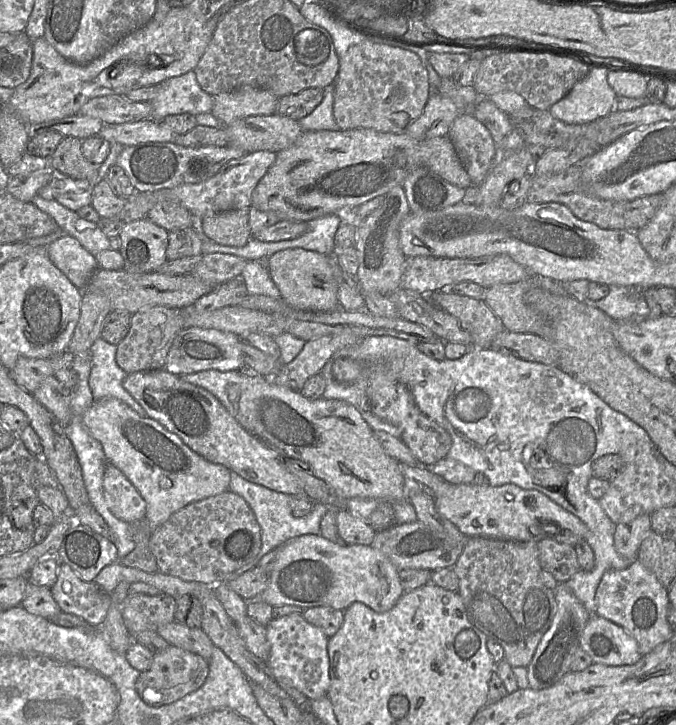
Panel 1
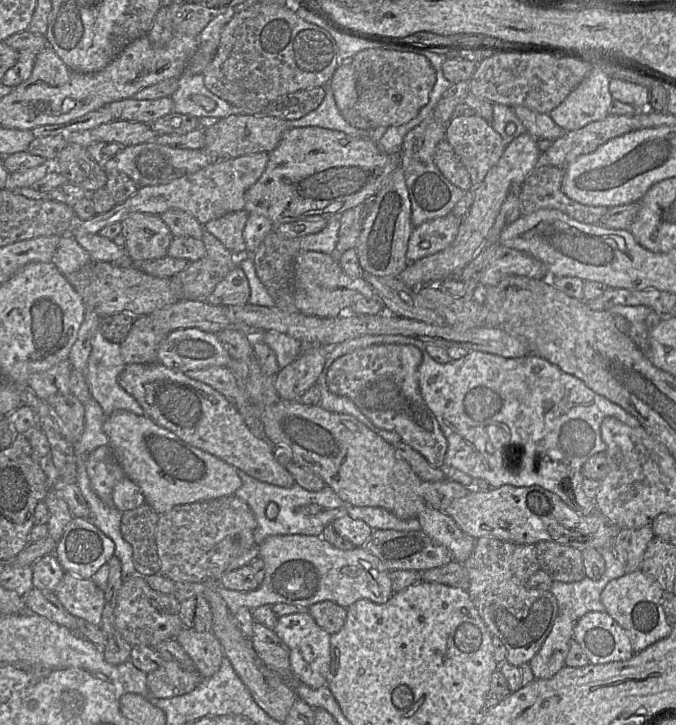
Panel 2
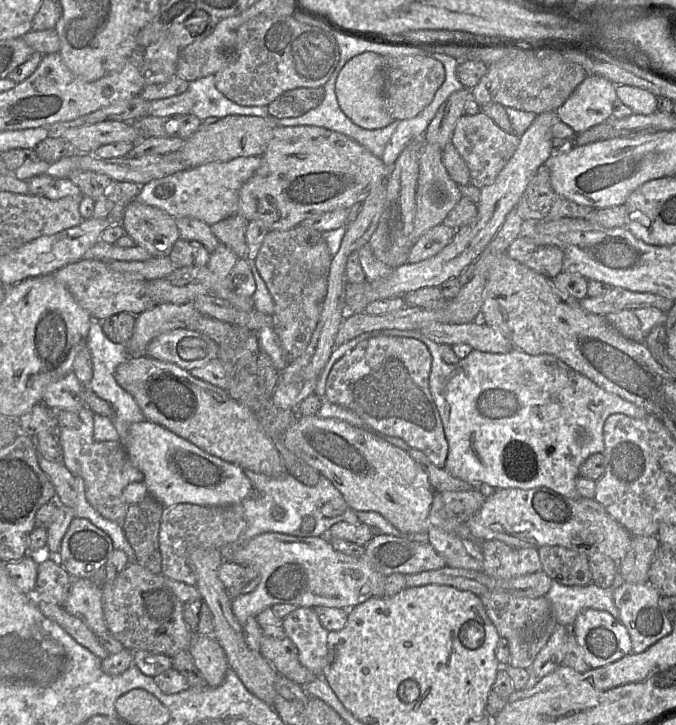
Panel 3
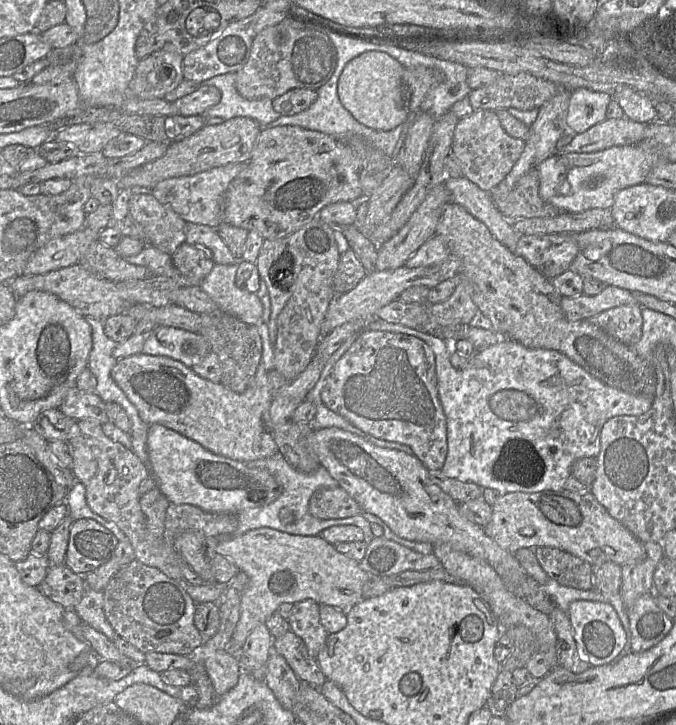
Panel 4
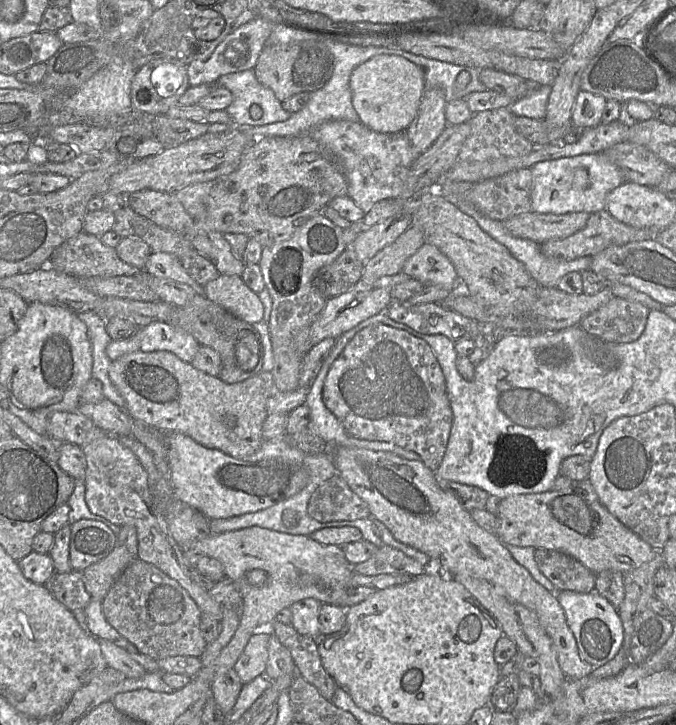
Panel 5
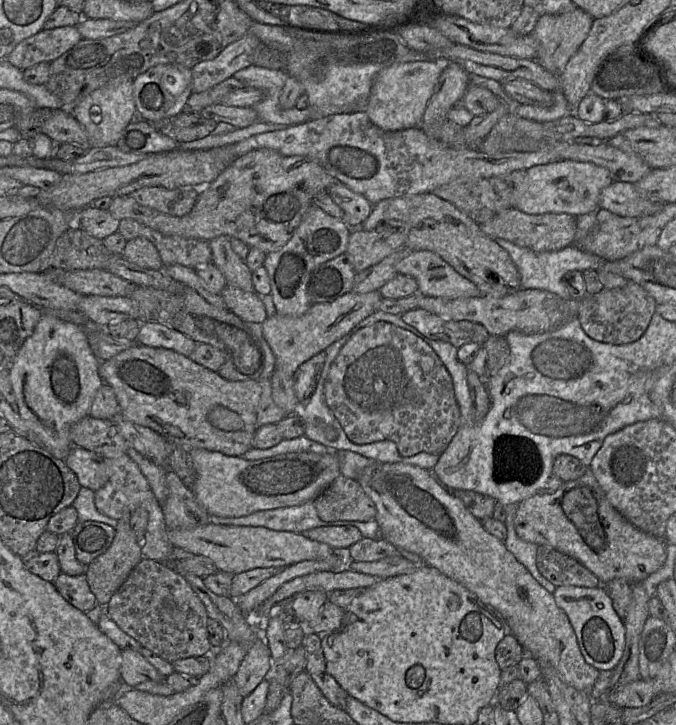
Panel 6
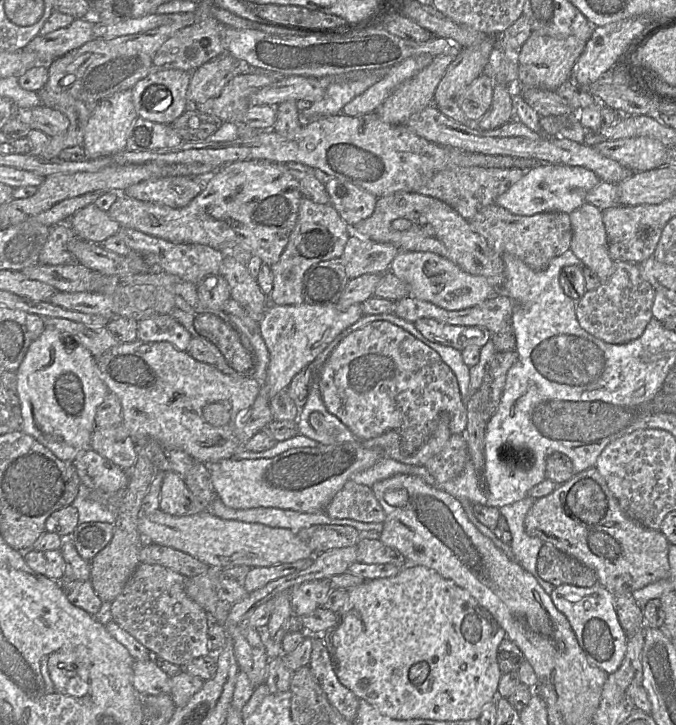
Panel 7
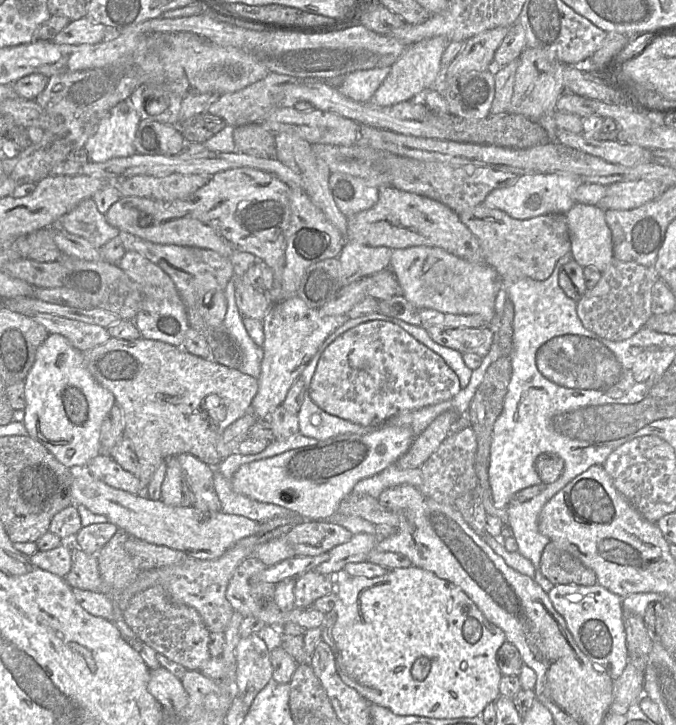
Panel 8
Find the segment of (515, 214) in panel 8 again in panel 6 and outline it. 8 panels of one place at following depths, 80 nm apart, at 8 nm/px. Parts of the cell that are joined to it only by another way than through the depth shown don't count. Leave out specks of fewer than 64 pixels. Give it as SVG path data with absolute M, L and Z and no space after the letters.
M560 160L546 164L534 165L526 170L523 183L514 191L512 208L527 214L567 213L573 216L587 214L599 209L599 197L604 188L613 182L610 172L590 162Z

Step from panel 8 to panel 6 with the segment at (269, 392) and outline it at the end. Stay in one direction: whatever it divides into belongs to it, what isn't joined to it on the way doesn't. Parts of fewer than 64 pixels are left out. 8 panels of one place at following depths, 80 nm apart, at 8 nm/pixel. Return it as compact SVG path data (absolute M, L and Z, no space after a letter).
M379 290L362 294L350 291L331 302L312 304L300 316L275 314L267 317L261 325L263 336L275 355L275 369L286 375L294 376L303 362L325 351L328 346L346 335L360 321L374 313L381 300Z

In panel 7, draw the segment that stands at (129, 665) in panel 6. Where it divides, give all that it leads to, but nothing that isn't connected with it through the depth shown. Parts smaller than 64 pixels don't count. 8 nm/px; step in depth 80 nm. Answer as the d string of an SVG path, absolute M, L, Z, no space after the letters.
M135 660L133 686L140 694L171 694L170 678L153 660Z

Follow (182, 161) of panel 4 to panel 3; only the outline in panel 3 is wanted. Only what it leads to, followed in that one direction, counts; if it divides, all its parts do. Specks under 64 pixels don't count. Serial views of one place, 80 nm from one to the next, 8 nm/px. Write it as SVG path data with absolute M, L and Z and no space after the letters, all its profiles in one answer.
M230 115L210 125L202 121L201 127L186 140L180 151L190 168L211 162L227 162L238 157L262 156L272 137L276 120L272 116Z

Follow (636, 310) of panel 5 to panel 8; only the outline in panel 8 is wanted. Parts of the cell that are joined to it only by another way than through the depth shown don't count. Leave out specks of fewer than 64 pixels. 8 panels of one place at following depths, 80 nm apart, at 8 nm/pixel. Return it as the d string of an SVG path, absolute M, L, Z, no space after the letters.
M613 258L601 272L597 285L587 289L577 303L577 315L583 326L596 335L610 341L626 340L639 331L653 314L652 287L658 279L653 267Z

